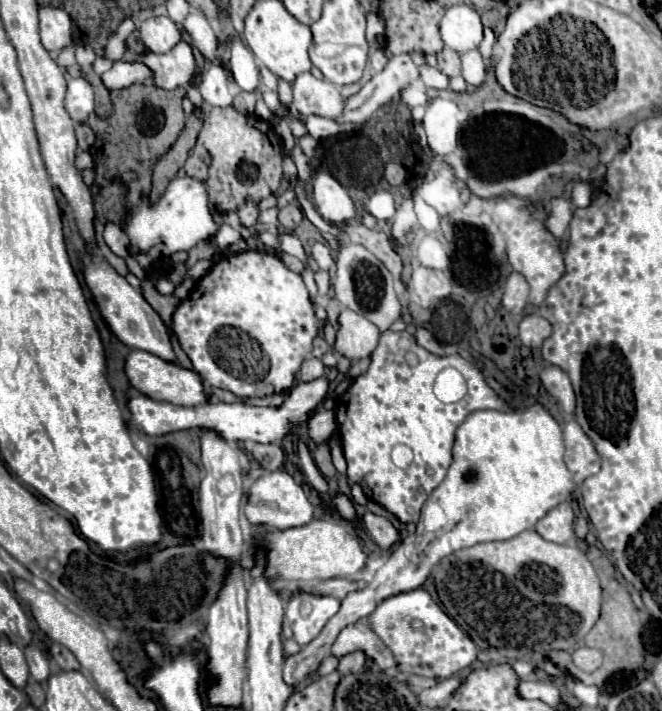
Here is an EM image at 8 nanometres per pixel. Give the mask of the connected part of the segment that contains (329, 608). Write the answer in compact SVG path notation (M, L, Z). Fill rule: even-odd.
M296 593L286 603L286 619L290 621L296 643L302 647L308 645L338 609L340 609L340 601L334 597Z

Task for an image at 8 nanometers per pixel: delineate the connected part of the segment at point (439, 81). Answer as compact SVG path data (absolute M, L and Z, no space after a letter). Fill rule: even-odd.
M424 65L420 69L422 69L422 79L424 79L424 83L428 83L428 87L436 87L436 89L446 89L448 87L448 79L438 69L432 71L430 65Z

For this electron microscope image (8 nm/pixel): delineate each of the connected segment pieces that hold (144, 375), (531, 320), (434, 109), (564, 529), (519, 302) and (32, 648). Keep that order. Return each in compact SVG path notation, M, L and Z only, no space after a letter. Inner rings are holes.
M132 349L126 357L124 373L128 377L130 387L138 389L140 393L144 393L154 401L168 401L182 407L194 407L198 403L206 403L206 389L202 385L202 377L196 371L184 369L180 363L168 363L152 353Z
M530 313L520 321L520 341L526 347L540 347L552 333L552 325L538 313Z
M440 97L434 99L426 109L422 125L428 135L428 145L436 155L448 155L456 149L462 115L454 101Z
M560 503L558 507L550 509L538 523L536 531L552 543L568 543L574 539L574 511L568 503Z
M516 271L510 273L506 287L504 287L502 303L510 313L522 313L524 311L524 307L528 303L528 283L520 273L516 273Z
M30 643L24 649L24 655L26 655L28 667L30 667L30 679L34 679L38 683L44 683L50 677L50 665L48 665L46 653L40 651L34 643Z

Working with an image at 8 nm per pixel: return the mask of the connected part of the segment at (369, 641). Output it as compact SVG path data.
M360 619L358 623L344 627L332 645L332 655L338 659L354 651L362 651L368 659L376 661L382 671L396 665L392 651L382 643L382 639L378 639L378 635L374 635L368 619Z

